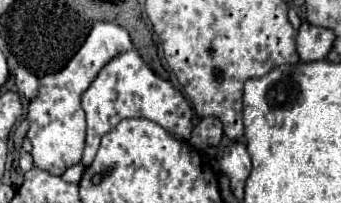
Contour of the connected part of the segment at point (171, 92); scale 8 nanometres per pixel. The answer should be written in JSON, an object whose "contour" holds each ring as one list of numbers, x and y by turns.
{"contour":[[130,49,112,61,108,61,96,79,90,83,90,87,82,93,82,109,86,113,86,147,82,165,88,167,98,151,102,135,106,135,110,129,116,127,126,117,146,117,164,129,168,129,176,139,188,141,190,131,194,125,194,113,188,103,188,99,166,79,158,77,138,55,136,49]]}

